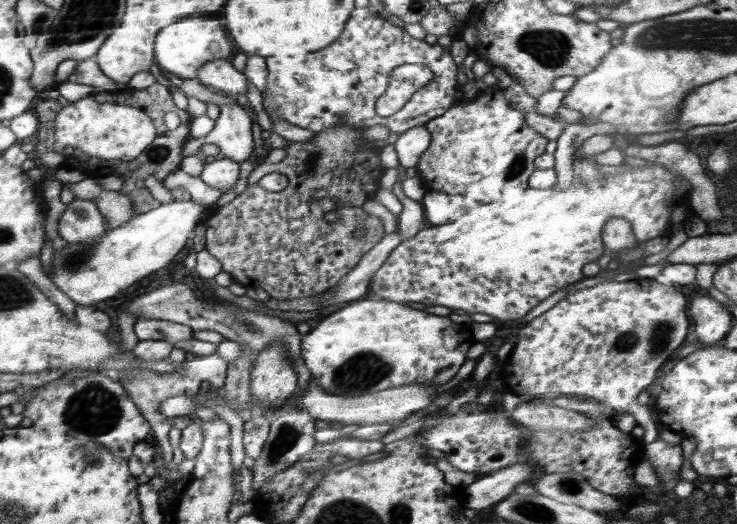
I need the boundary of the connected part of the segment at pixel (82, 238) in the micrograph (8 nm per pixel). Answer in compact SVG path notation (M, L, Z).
M74 199L67 205L58 230L66 242L99 242L105 233L102 214L94 201Z

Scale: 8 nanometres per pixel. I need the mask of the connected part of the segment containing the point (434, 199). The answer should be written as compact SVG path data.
M427 192L422 204L424 205L425 220L431 225L446 224L454 218L462 216L462 212L466 212L464 198L460 194L450 196L444 192Z

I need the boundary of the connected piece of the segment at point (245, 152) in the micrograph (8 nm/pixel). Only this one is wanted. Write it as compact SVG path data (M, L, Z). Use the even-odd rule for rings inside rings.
M240 105L221 106L214 128L206 136L189 141L181 154L183 158L189 157L204 143L216 144L226 158L241 164L254 149L252 123L250 115Z

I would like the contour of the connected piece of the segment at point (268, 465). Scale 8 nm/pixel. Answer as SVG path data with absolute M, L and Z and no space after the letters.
M297 406L292 410L283 412L270 423L270 430L262 452L258 455L252 466L252 490L258 492L265 482L272 480L276 474L290 468L305 452L308 452L316 444L314 433L316 432L316 418L299 410Z

